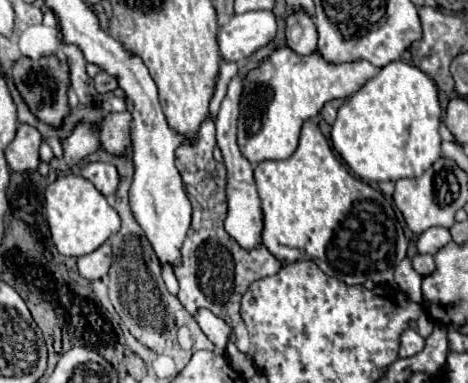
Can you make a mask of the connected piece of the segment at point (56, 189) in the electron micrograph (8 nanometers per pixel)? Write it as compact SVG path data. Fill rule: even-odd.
M75 174L59 176L47 186L44 209L51 240L63 256L85 256L105 244L109 236L121 228L119 214L107 204L105 196L89 180Z

